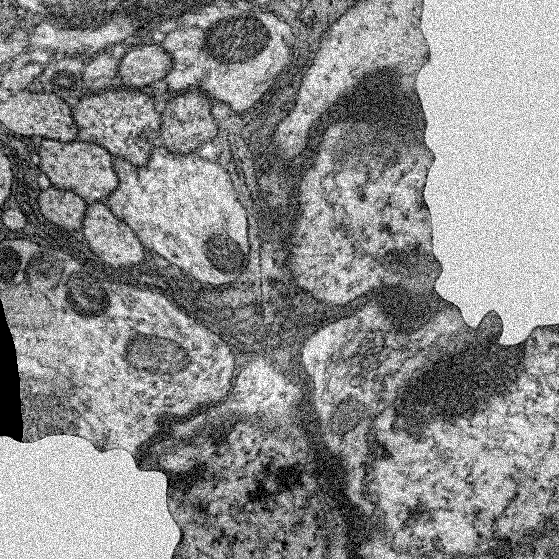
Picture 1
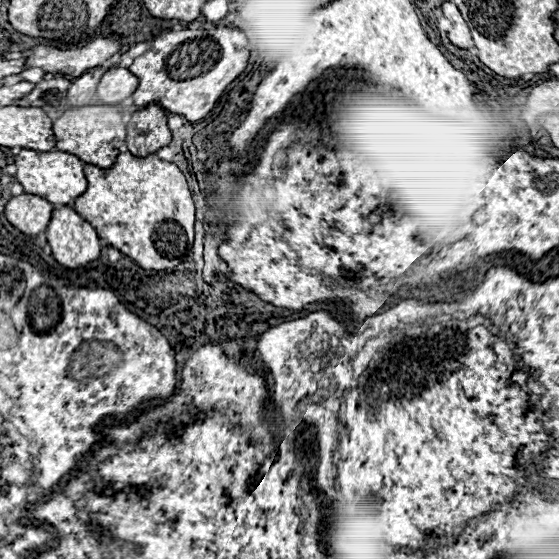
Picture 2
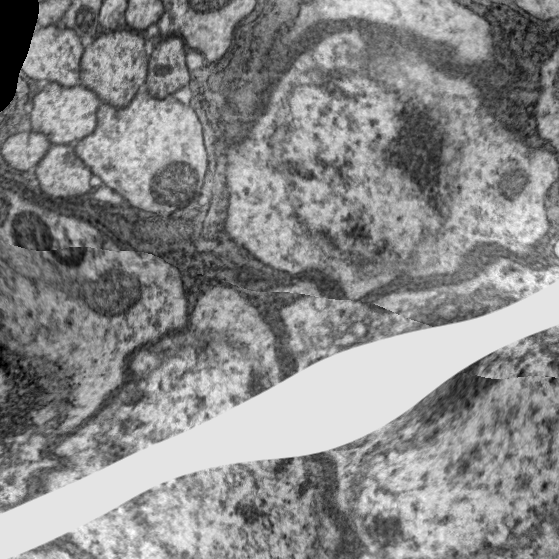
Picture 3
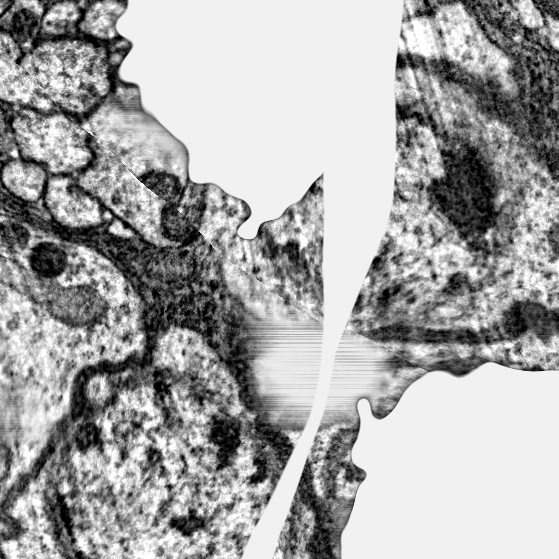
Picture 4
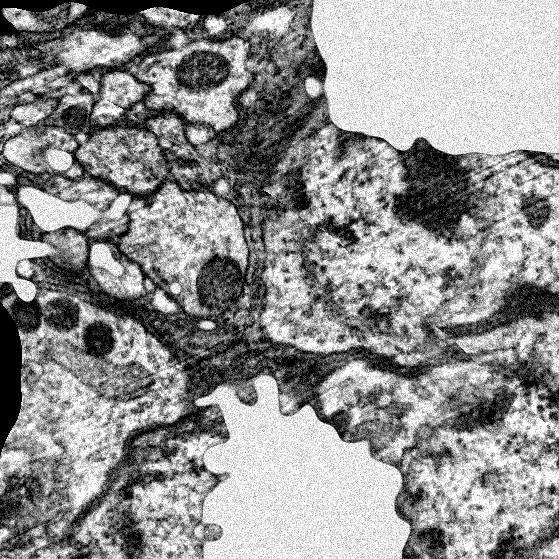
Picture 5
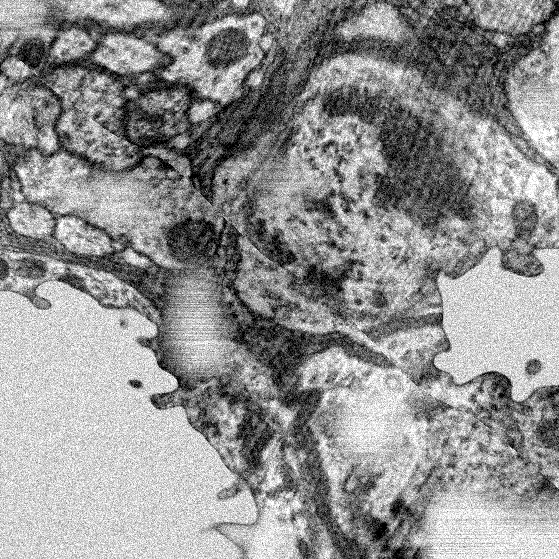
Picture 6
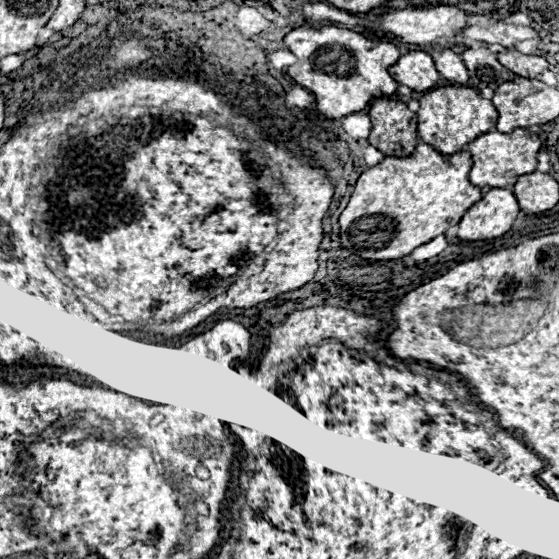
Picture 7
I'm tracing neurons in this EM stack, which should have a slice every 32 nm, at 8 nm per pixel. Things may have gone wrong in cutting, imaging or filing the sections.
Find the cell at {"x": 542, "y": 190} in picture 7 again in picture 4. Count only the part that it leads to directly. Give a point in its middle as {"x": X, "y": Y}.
{"x": 25, "y": 180}

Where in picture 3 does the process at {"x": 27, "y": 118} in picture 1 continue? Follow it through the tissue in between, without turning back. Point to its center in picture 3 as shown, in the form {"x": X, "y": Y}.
{"x": 50, "y": 54}

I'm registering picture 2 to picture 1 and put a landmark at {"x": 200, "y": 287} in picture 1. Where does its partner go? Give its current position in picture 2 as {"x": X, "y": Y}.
{"x": 143, "y": 274}

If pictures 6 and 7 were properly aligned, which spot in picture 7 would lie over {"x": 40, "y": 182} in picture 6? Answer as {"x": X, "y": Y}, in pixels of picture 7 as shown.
{"x": 517, "y": 155}

